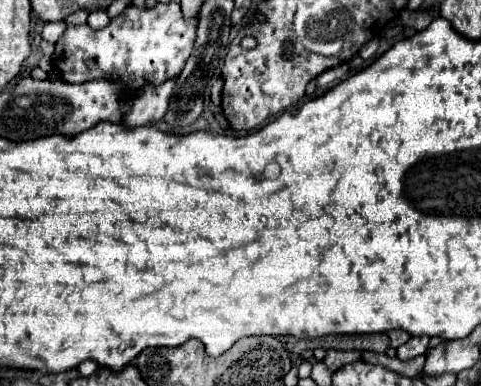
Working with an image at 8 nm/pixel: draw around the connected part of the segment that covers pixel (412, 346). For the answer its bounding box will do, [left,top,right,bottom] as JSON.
[397,335,429,361]

